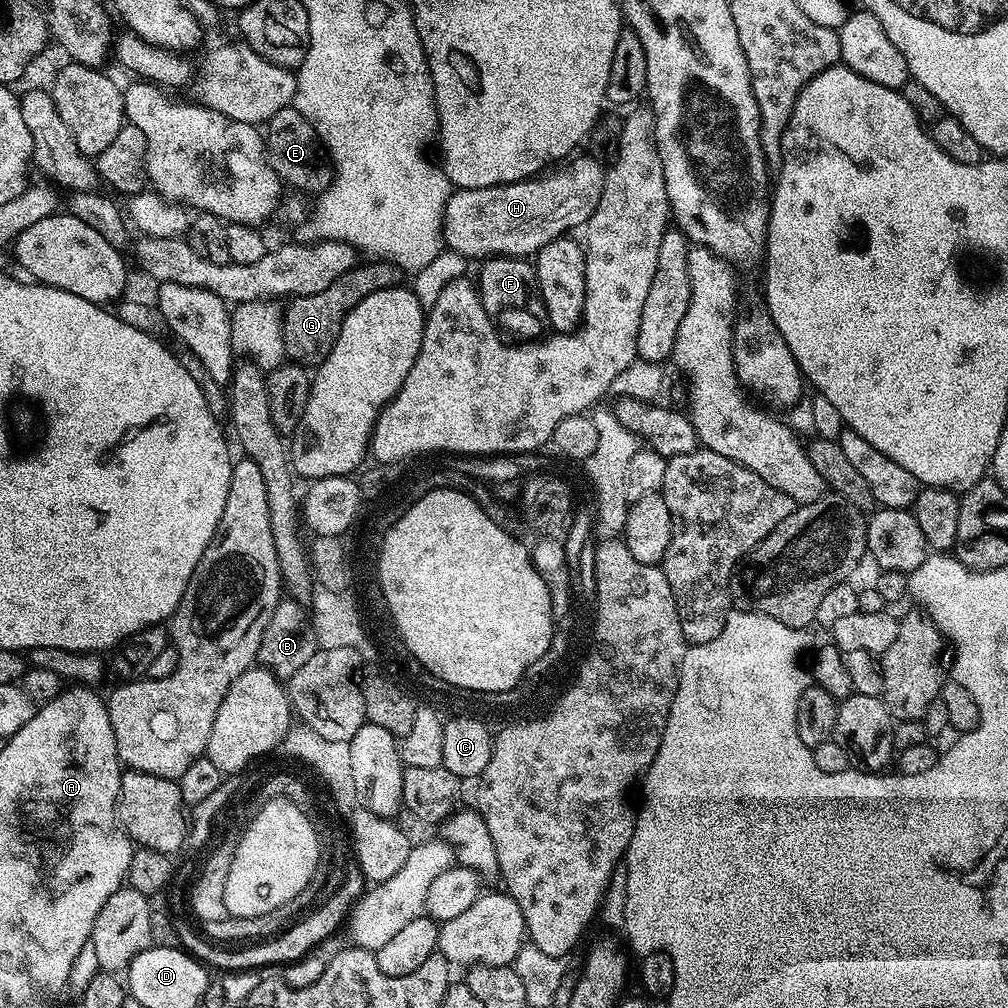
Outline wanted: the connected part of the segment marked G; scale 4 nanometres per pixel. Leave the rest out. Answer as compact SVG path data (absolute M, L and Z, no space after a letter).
M387 262L369 263L369 268L357 266L344 276L338 277L334 283L318 293L309 296L294 295L287 301L280 322L280 333L284 343L284 355L293 364L301 366L319 366L327 358L340 331L340 323L349 310L372 293L382 289L399 287L405 279L404 269L397 264Z

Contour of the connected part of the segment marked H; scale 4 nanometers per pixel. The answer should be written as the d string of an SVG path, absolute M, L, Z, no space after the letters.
M577 155L568 162L573 164L560 166L565 168L557 172L549 171L530 180L519 180L517 184L493 188L456 188L444 211L446 248L472 262L480 262L490 256L528 258L550 241L571 233L571 228L583 229L598 206L598 198L602 198L606 171L597 157L583 155Z

